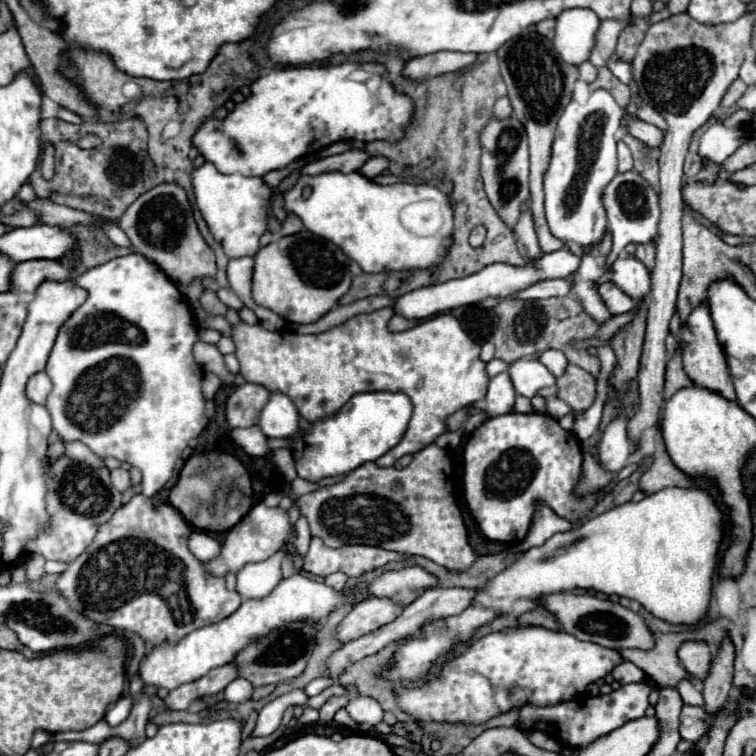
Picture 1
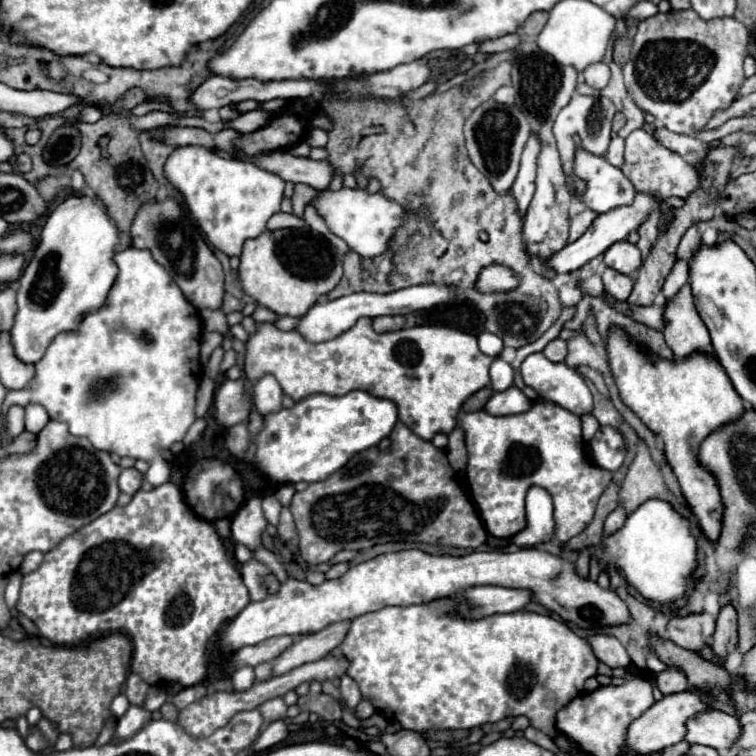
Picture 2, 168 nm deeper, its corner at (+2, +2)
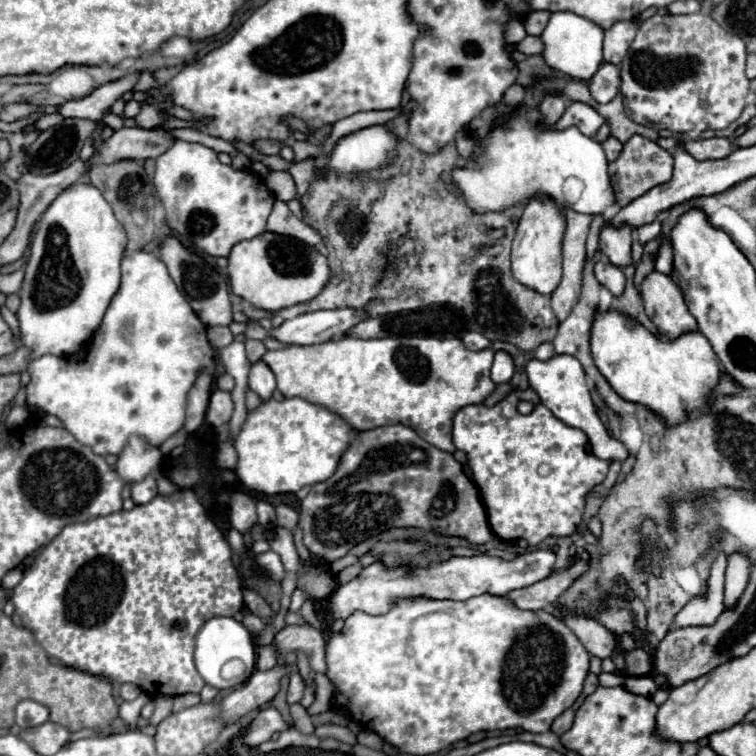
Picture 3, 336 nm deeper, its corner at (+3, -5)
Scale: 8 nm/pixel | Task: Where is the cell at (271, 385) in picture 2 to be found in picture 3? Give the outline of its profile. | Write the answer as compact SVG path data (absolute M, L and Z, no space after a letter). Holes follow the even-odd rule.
M255 362L249 372L249 388L261 396L261 400L269 400L275 390L275 374L273 370L263 362Z

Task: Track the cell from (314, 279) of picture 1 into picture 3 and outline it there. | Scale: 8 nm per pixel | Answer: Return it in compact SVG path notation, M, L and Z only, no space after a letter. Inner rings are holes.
M263 232L253 240L237 242L231 248L227 260L231 292L269 312L277 312L315 298L329 280L327 260L317 248L275 232Z

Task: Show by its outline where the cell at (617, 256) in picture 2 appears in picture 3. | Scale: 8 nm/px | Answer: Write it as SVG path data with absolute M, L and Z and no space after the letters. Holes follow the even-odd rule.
M605 224L599 234L599 250L615 264L615 266L627 266L631 264L631 242L633 242L633 230L629 226L625 228L609 228Z

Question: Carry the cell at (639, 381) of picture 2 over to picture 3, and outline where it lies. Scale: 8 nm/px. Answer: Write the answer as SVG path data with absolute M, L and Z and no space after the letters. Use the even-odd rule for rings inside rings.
M615 310L595 312L591 352L595 366L621 398L643 404L669 426L683 422L693 410L707 408L707 398L721 372L717 356L701 332L683 332L673 340L665 340L665 336L649 332L635 318Z

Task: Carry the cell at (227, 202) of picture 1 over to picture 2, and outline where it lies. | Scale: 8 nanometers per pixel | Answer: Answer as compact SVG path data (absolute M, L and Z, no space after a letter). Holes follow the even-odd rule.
M178 147L166 161L166 177L184 195L210 245L228 257L240 255L244 241L262 235L268 219L280 211L284 181L278 175L258 169L250 161L220 157L204 147Z

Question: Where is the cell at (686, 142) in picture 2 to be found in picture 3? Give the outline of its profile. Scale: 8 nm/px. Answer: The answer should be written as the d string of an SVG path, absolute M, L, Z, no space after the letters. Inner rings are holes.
M709 138L709 140L687 142L685 148L697 160L721 160L729 156L737 146L733 138Z

